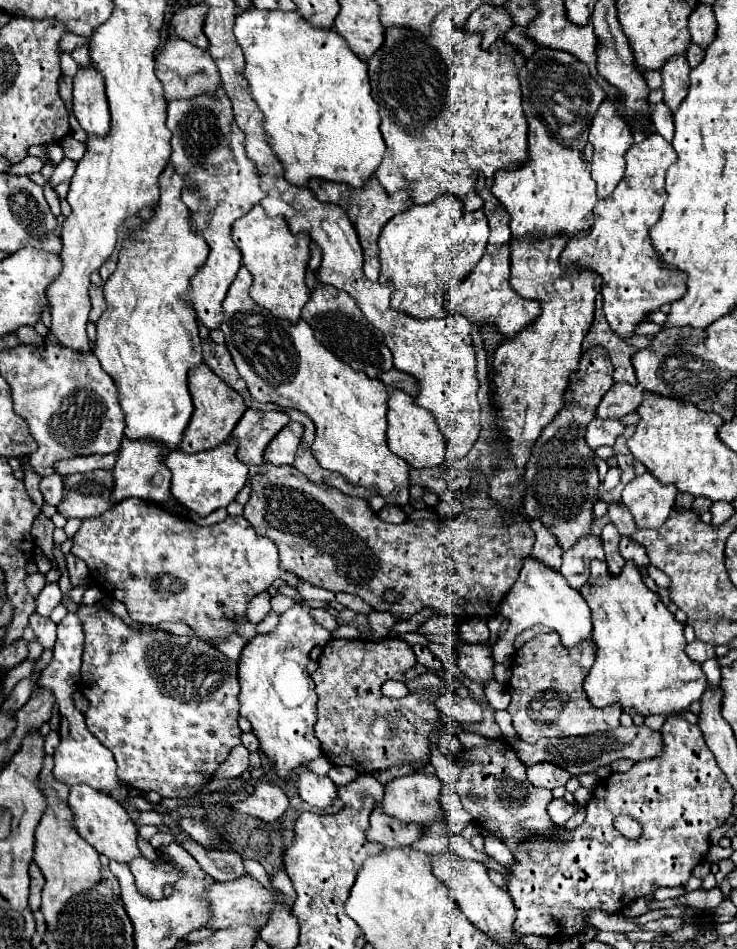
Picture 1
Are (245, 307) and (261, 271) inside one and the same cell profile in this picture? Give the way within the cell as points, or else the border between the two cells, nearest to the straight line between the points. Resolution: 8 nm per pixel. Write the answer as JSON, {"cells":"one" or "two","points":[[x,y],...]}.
{"cells":"two","points":[[243,264],[253,277],[250,295],[260,307],[264,307],[264,309],[271,311],[272,315],[293,324],[297,323],[297,320],[301,318]]}

